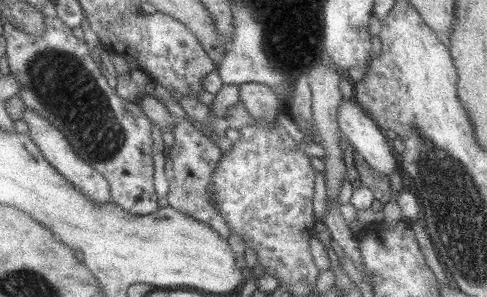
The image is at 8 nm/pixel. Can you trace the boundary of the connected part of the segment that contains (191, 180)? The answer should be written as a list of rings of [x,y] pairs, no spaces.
[[[190,125],[179,126],[174,131],[174,136],[176,142],[165,160],[165,175],[169,182],[168,206],[195,218],[202,224],[211,226],[222,240],[228,240],[232,232],[211,203],[210,193],[207,192],[213,170],[217,167],[217,162],[224,152],[215,145],[210,137],[203,136],[200,130],[192,128]]]

